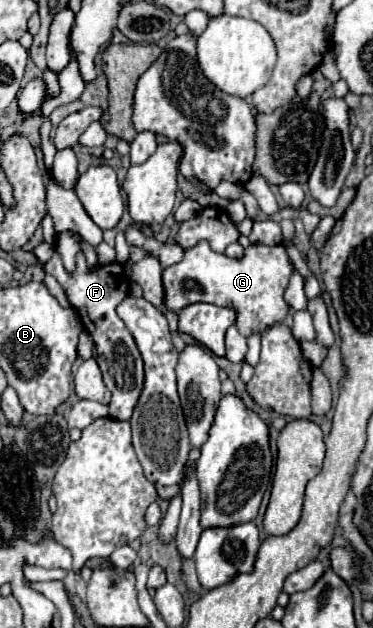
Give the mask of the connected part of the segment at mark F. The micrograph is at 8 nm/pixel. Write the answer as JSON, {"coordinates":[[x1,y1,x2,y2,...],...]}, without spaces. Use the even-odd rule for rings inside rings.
{"coordinates":[[55,253,53,259,43,265,43,269,45,269,45,273,53,275,59,281,59,285,65,289,71,307,79,313,79,319,81,319,85,331,95,341,97,363,101,367,105,387,113,393,111,403,109,403,109,417,119,419,119,421,129,421,131,413,139,401,139,395,141,395,141,389,145,383,145,373,143,373,143,359,135,345,135,339,129,333,129,329,125,327,125,323,115,313,115,307,129,293,129,281,125,277,121,277,121,275,125,275,123,267,119,263,109,263,109,265,99,265,95,271,89,271,85,265,83,253,79,253,77,269,73,273,69,273,69,271,65,271,59,255]]}

